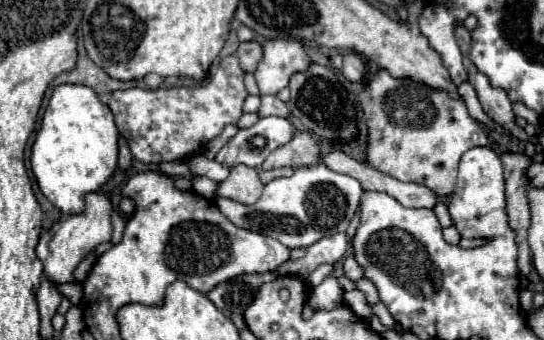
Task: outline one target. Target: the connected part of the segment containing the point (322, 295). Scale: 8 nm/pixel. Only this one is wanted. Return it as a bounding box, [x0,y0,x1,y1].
[307,277,343,311]

